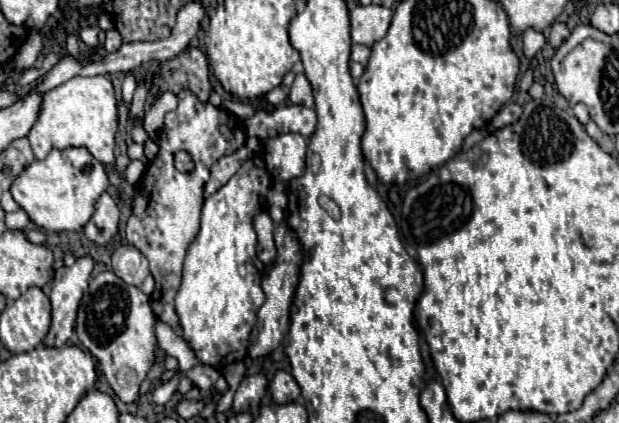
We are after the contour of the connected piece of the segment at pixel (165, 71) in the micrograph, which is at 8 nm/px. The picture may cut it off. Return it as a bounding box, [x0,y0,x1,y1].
[151,48,213,102]

